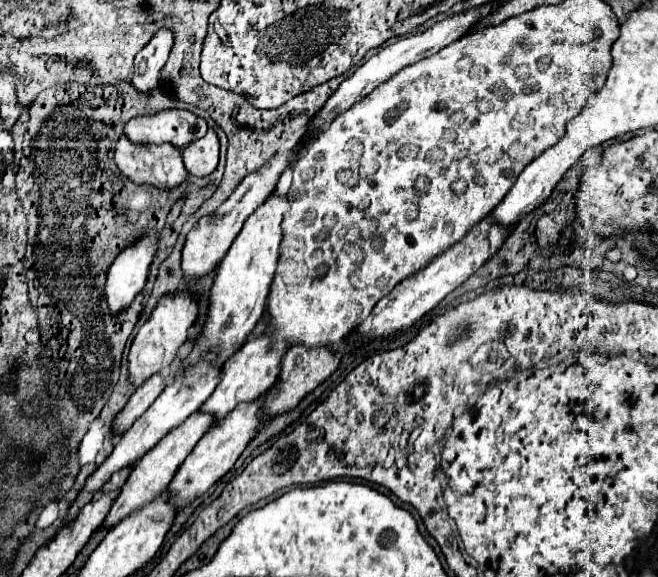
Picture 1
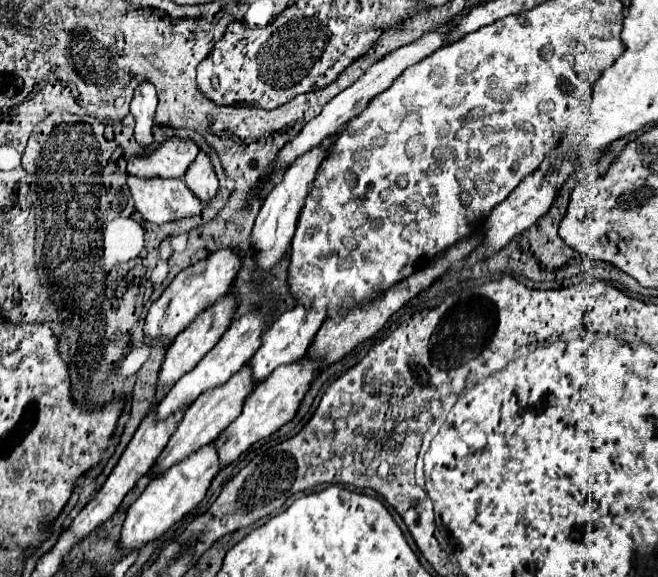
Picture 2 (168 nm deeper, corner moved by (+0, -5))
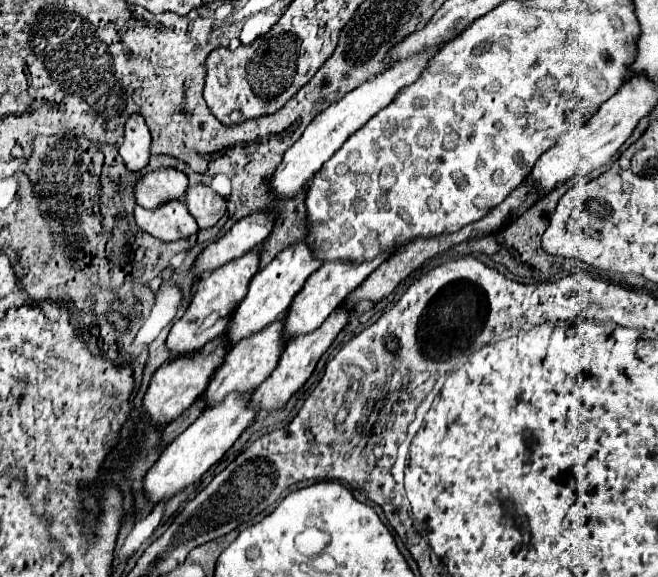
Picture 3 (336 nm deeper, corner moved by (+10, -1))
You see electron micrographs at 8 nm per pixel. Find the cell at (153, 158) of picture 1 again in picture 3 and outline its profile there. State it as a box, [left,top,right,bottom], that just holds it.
[134,203,198,243]

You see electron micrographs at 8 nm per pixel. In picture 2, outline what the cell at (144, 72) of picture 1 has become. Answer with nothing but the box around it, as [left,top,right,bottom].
[130,81,158,145]

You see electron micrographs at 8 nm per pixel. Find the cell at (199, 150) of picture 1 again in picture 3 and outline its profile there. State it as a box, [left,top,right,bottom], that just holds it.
[186,185,226,229]

